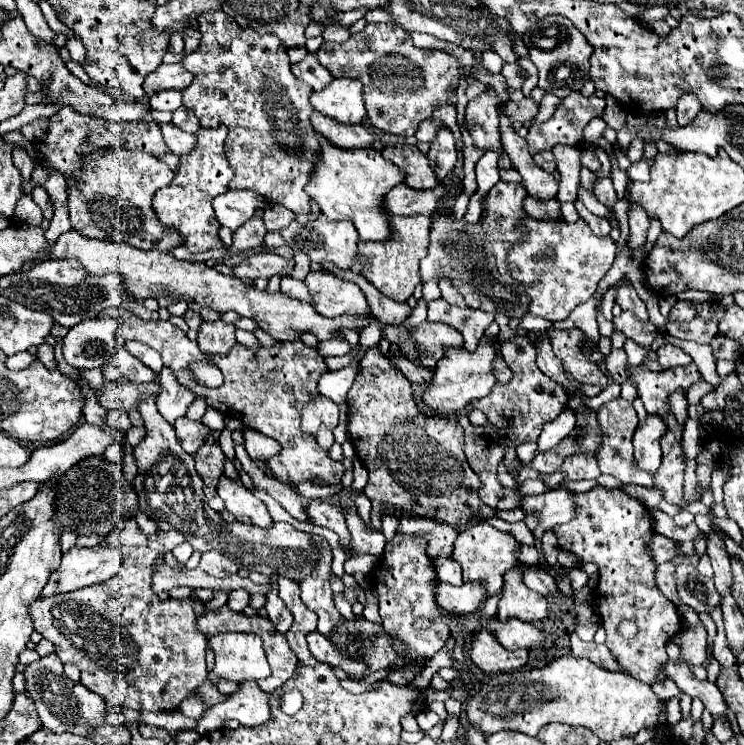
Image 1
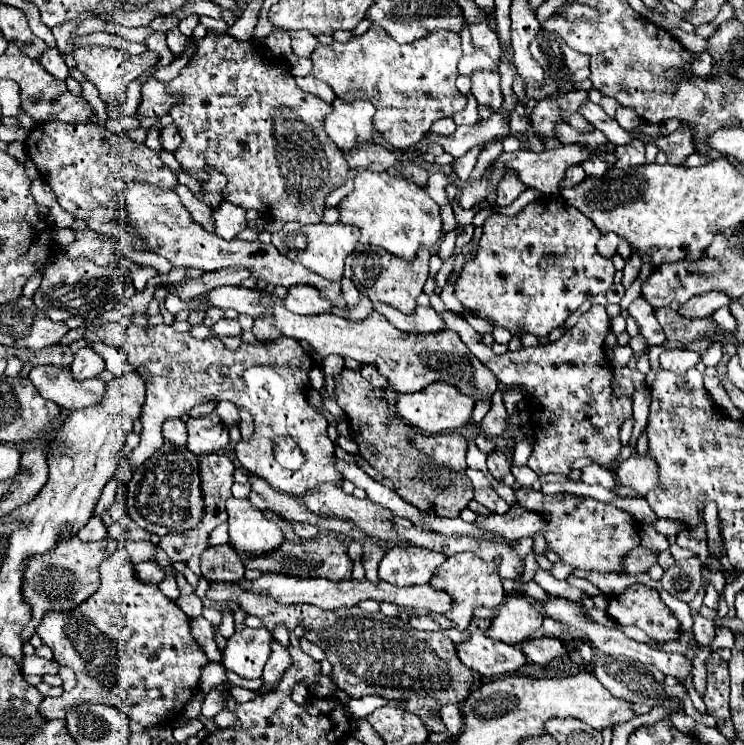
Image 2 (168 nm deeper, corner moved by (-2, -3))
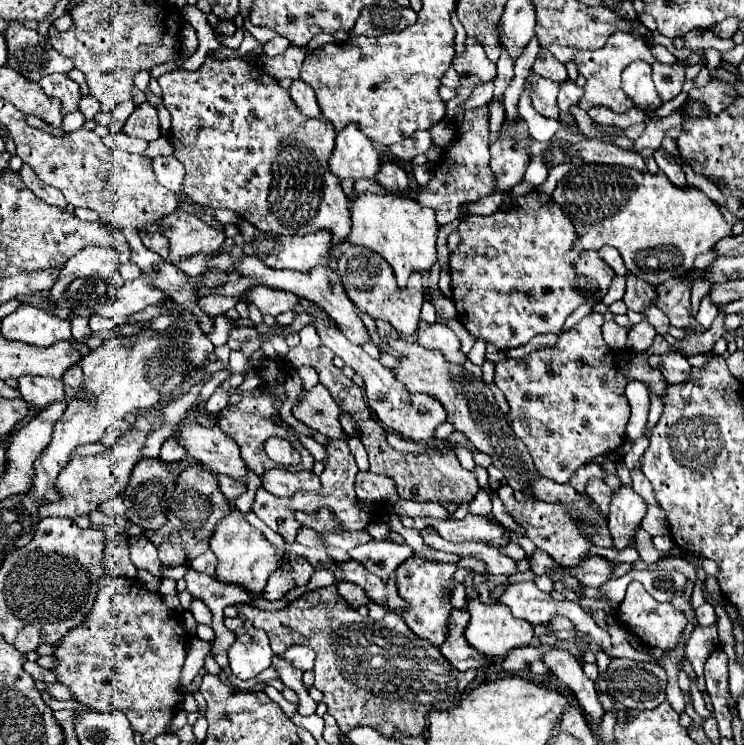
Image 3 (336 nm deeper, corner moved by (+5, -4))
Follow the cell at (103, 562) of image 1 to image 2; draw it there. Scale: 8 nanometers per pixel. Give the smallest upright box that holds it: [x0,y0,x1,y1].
[24,536,120,642]

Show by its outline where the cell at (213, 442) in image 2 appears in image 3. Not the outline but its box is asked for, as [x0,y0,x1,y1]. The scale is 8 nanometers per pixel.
[205,389,229,419]

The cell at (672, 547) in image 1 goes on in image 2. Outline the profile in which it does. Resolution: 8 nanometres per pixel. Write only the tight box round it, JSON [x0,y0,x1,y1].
[624,548,656,574]

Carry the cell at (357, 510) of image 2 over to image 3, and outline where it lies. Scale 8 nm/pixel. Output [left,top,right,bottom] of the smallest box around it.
[263,469,321,497]

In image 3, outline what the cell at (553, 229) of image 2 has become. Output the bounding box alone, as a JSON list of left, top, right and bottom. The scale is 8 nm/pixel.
[449,191,615,351]

